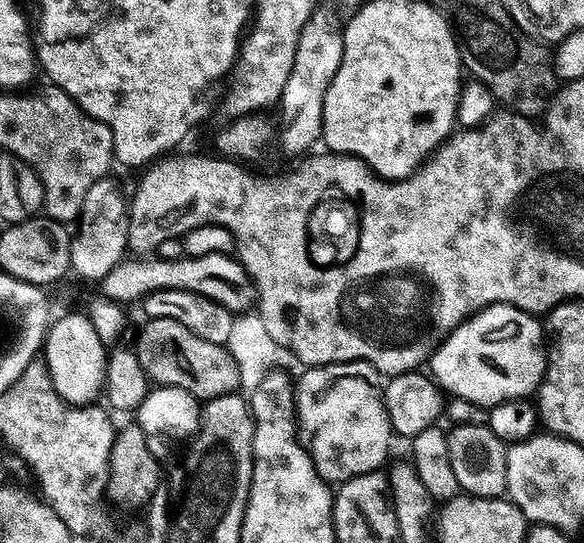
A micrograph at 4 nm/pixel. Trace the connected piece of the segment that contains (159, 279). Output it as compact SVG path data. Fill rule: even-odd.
M211 254L193 258L128 256L110 269L109 274L103 278L102 287L104 287L103 297L109 302L119 304L139 303L147 294L153 294L159 290L185 290L201 294L233 312L244 310L247 306L249 309L254 302L252 282L248 279L244 267L232 254Z

